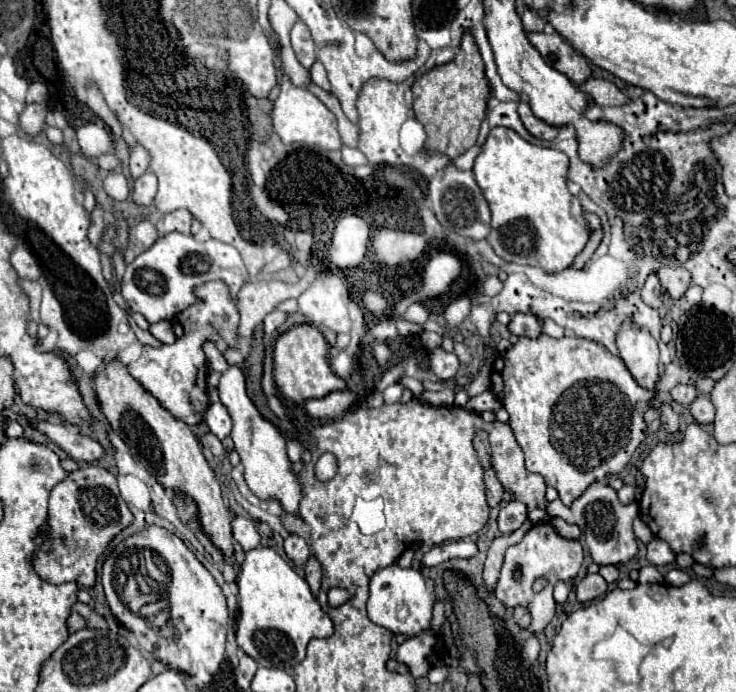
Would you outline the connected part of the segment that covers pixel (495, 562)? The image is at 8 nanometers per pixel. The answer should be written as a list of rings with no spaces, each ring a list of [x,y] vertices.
[[[493,539],[493,543],[489,545],[485,571],[483,571],[483,579],[485,579],[487,587],[495,587],[497,577],[499,577],[499,569],[501,569],[501,563],[503,563],[503,553],[513,543],[517,543],[517,539]]]

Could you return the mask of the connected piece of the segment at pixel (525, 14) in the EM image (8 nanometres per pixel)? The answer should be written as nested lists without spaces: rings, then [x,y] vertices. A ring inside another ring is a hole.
[[[521,1],[517,3],[517,13],[519,13],[519,17],[523,21],[523,29],[527,33],[531,33],[531,31],[543,31],[543,19],[535,11],[527,9]]]

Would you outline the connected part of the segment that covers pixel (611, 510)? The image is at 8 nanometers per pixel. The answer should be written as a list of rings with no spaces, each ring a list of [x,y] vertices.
[[[593,481],[569,507],[561,503],[561,499],[555,499],[549,503],[549,515],[551,517],[561,517],[571,525],[577,525],[583,535],[587,537],[587,547],[595,563],[599,565],[617,565],[617,563],[627,563],[631,557],[637,553],[637,541],[633,535],[633,519],[639,515],[637,505],[623,505],[617,499],[617,491],[609,487],[607,483]]]

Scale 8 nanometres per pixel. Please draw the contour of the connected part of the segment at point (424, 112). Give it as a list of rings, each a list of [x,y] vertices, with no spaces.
[[[465,31],[455,59],[417,77],[413,85],[413,111],[427,131],[425,147],[435,153],[447,153],[451,159],[473,147],[477,143],[479,127],[485,119],[485,103],[489,103],[491,93],[481,53],[473,43],[473,35]]]

